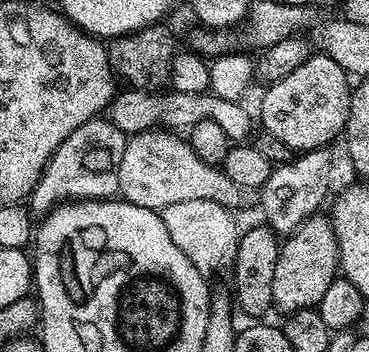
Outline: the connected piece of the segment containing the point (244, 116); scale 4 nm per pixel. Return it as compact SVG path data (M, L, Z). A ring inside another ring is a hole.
M120 90L112 97L112 102L106 109L106 116L113 126L125 134L149 130L182 130L180 128L191 130L198 122L210 120L226 133L229 142L244 142L253 135L254 116L243 106L243 103L227 101L208 92L182 94L171 90Z

